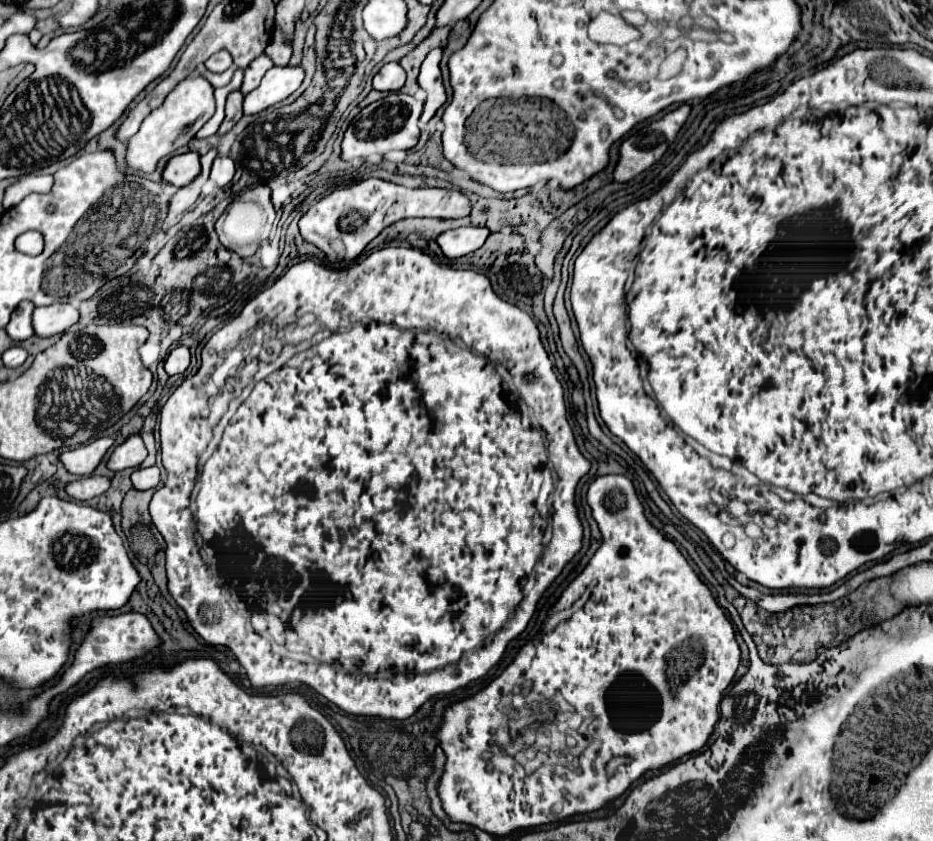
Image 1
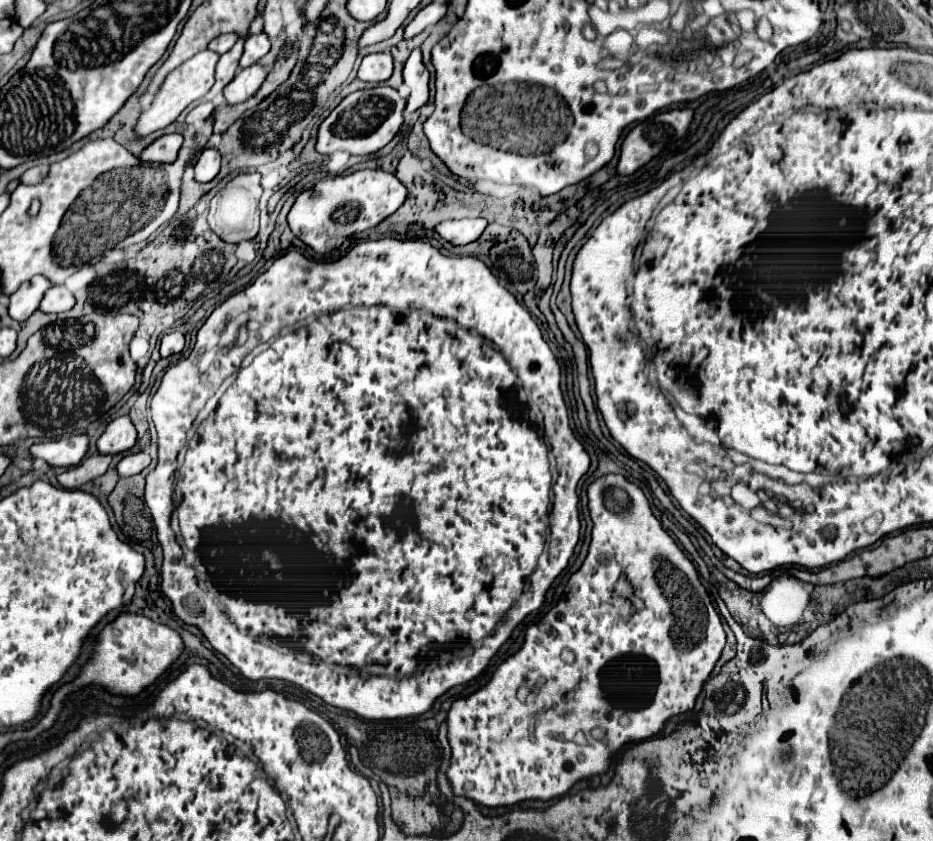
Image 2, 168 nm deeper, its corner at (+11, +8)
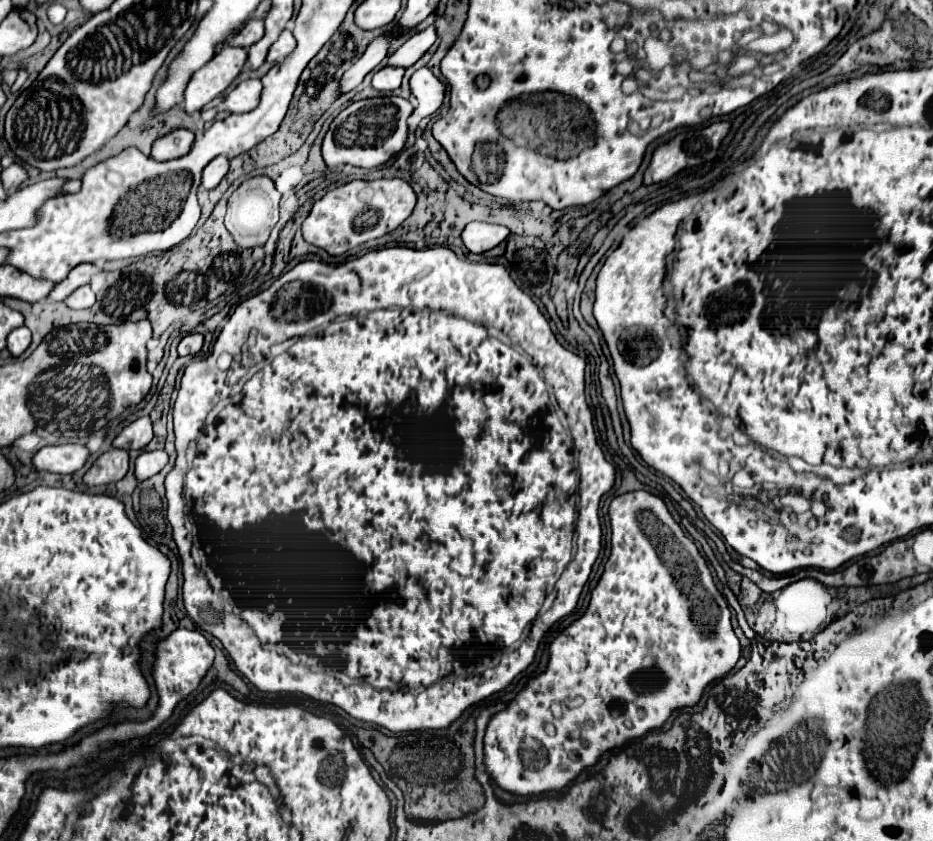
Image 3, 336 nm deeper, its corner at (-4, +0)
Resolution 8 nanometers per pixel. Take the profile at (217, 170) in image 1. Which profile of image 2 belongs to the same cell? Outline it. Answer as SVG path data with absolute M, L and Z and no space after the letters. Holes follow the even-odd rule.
M215 148L203 150L197 164L193 166L195 180L197 182L211 182L219 172L219 164L221 164L221 156L219 156L219 152Z

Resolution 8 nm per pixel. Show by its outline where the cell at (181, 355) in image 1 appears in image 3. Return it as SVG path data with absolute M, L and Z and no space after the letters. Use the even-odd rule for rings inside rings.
M188 334L182 338L182 342L178 344L178 354L180 356L194 356L198 354L202 348L202 334Z

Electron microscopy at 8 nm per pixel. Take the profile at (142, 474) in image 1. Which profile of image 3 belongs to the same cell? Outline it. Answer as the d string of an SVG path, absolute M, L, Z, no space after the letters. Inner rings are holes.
M156 450L156 452L142 452L136 460L136 478L142 482L142 480L148 480L152 478L154 474L158 474L164 466L168 464L168 454L164 450Z

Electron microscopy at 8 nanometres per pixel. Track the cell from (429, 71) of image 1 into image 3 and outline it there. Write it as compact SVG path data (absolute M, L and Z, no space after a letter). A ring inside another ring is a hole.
M424 66L412 74L410 88L418 100L416 110L412 114L414 120L422 120L426 116L432 116L442 106L446 86L428 70L428 66Z

